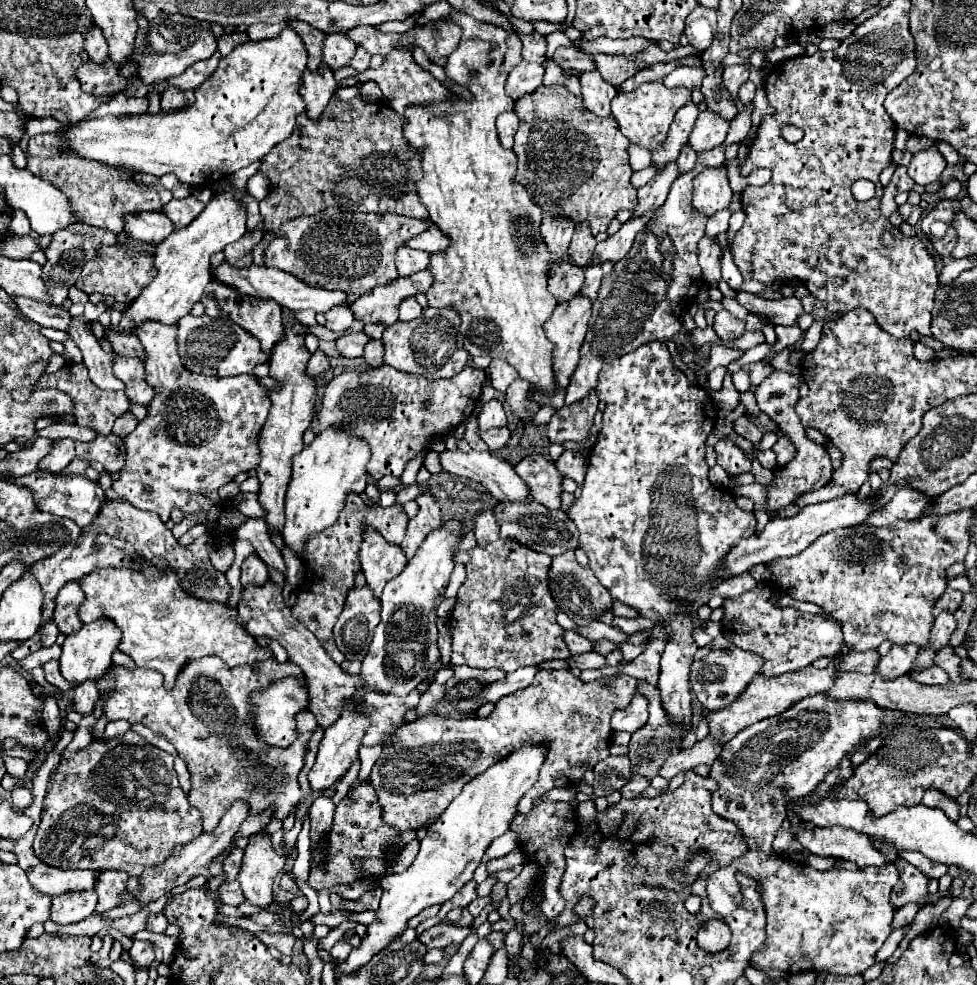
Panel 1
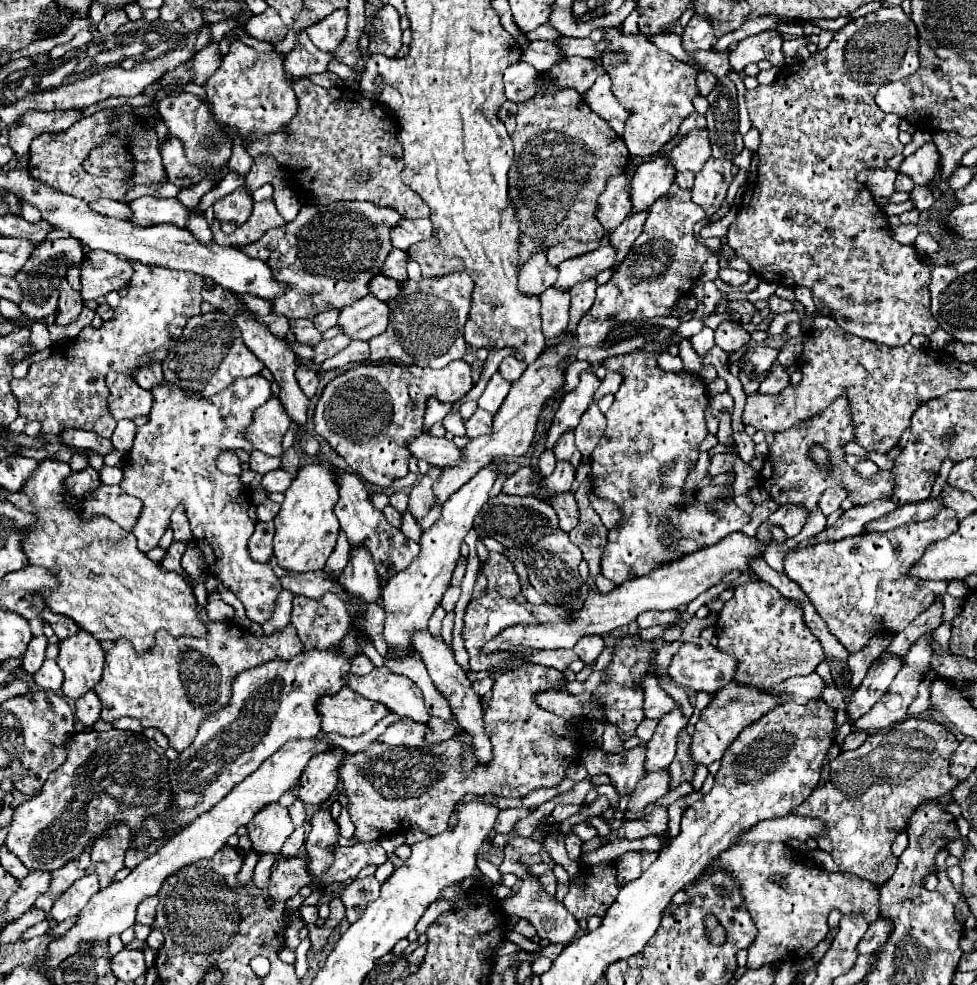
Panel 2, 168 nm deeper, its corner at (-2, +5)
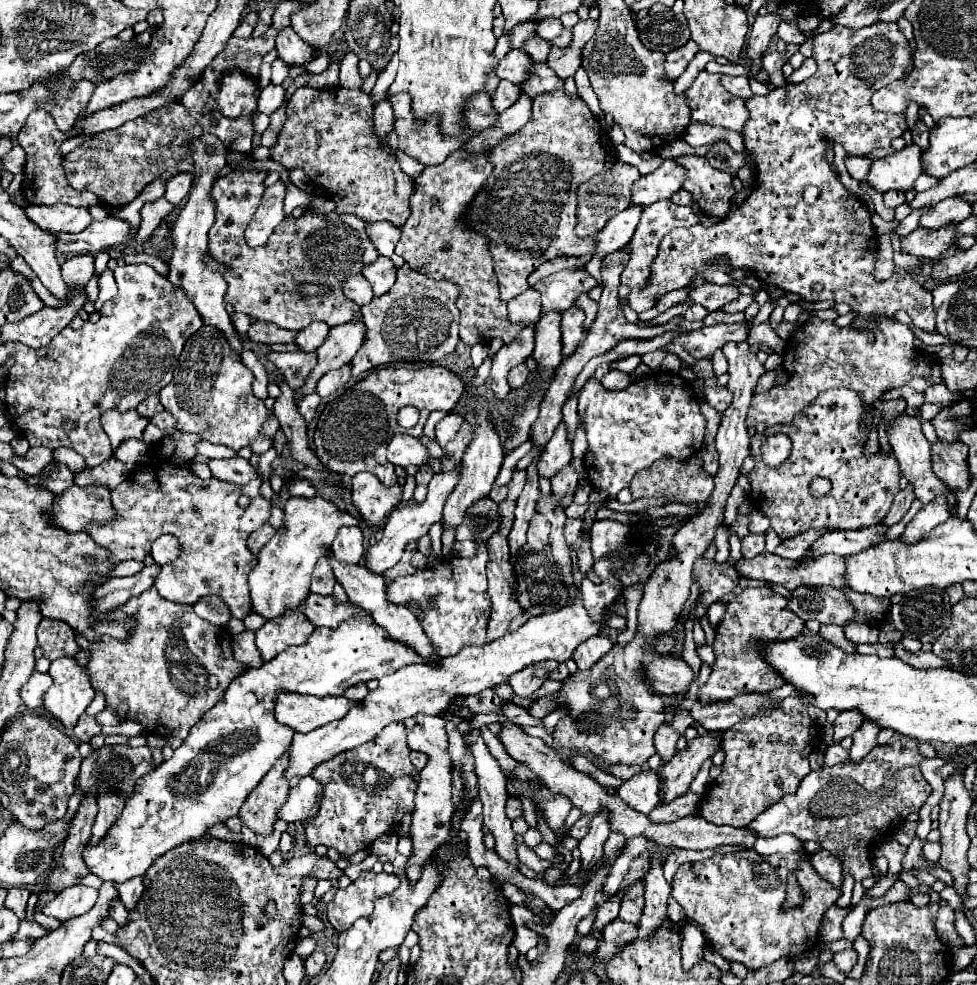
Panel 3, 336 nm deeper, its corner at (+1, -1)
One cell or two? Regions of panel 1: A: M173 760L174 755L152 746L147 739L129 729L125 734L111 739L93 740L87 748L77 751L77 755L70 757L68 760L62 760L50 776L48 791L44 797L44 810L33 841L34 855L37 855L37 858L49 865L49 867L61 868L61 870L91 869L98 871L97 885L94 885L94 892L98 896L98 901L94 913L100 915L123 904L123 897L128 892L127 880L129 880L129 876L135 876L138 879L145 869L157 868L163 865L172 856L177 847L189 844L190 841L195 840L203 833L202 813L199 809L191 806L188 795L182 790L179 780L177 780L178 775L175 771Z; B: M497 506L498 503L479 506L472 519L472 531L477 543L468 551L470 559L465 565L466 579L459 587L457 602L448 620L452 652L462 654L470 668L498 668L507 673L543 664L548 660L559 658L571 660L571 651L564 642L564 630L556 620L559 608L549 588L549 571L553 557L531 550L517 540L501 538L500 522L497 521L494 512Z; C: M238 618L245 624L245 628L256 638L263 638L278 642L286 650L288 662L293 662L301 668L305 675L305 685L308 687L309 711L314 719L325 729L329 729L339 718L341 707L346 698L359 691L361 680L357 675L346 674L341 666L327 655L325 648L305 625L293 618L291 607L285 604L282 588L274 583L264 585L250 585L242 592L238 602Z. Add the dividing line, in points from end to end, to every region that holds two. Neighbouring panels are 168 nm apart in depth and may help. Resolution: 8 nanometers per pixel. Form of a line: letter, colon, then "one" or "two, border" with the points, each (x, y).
A: two, border (98, 871), (102, 868), (117, 868), (129, 875)
B: one
C: one

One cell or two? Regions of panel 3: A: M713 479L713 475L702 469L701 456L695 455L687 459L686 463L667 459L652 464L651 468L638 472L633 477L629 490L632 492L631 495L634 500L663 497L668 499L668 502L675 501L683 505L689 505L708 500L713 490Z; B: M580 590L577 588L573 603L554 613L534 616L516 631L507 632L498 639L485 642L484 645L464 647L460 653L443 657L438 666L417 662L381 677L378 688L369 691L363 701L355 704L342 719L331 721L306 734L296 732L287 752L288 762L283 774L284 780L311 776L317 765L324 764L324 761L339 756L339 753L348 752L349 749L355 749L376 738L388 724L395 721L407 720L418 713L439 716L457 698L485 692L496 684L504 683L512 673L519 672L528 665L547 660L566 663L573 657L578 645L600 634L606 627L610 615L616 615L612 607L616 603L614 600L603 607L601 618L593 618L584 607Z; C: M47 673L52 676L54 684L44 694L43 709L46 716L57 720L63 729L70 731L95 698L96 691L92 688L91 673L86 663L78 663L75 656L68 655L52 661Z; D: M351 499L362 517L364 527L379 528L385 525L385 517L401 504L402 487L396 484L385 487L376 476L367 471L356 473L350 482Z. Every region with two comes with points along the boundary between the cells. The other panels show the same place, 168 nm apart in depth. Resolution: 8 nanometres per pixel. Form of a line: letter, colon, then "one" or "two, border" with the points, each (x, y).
A: one
B: one
C: one
D: one

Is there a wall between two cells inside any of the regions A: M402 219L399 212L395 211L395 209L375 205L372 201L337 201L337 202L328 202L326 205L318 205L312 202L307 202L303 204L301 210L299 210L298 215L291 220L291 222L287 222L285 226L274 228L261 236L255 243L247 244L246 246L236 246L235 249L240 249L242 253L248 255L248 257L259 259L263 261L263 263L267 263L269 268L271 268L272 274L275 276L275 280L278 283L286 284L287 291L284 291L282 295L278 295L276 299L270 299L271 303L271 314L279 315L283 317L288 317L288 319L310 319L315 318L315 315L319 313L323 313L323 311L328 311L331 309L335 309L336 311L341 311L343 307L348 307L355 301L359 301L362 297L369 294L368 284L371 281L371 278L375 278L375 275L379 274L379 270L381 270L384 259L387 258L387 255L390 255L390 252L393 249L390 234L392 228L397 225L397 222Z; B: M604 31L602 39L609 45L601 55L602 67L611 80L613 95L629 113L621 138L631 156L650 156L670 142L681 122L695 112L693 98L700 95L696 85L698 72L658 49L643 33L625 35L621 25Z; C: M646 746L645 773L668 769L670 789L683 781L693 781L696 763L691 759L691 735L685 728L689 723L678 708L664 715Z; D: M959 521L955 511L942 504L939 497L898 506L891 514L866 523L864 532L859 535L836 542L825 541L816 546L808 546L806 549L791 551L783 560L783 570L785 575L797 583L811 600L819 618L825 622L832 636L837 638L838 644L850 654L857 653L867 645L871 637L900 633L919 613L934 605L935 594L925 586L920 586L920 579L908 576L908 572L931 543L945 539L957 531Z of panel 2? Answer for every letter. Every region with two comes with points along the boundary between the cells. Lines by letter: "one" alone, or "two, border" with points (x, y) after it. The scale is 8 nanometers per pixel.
A: one
B: one
C: two, border (684, 727), (678, 734), (675, 754), (668, 768)
D: two, border (945, 505), (932, 517), (925, 520), (906, 522), (885, 531), (864, 532)

